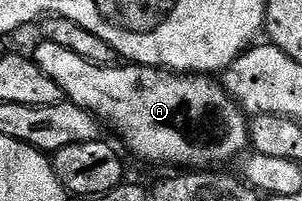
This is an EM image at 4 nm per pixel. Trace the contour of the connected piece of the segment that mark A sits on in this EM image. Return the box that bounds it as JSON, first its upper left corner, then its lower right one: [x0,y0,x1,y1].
[33,41,248,165]

